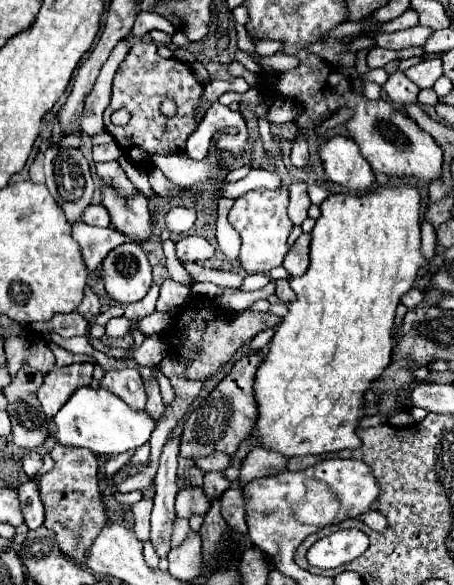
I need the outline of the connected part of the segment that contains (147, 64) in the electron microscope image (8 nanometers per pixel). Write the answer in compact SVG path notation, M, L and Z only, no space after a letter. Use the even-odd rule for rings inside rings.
M137 40L121 62L115 80L113 80L113 96L111 104L105 110L105 130L115 138L115 142L125 150L139 148L139 162L149 162L155 154L171 154L185 150L185 142L189 134L197 128L195 110L199 106L199 98L203 94L203 84L199 84L191 72L191 68L175 58L161 58L157 54L157 46L145 40ZM165 98L173 98L179 106L179 112L173 118L165 118L159 112L159 106ZM119 108L131 112L131 120L125 126L115 126L111 122L111 114Z

